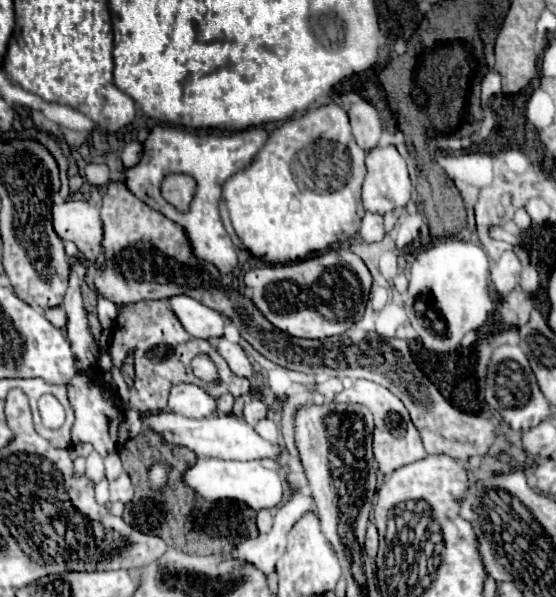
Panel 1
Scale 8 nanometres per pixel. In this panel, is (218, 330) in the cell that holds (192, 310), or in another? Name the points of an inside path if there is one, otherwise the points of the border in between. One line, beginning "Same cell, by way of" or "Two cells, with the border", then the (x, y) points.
Same cell, by way of (208, 318)

